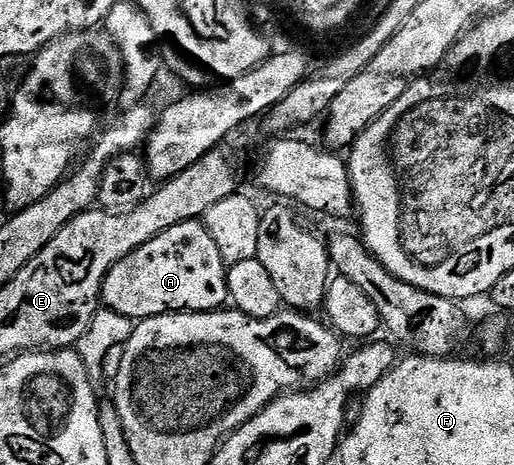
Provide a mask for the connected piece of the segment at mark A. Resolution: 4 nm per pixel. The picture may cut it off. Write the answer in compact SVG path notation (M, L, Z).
M201 219L180 222L152 242L144 242L129 260L110 268L102 287L105 307L124 317L139 321L168 312L213 312L229 299L228 266L216 241Z

